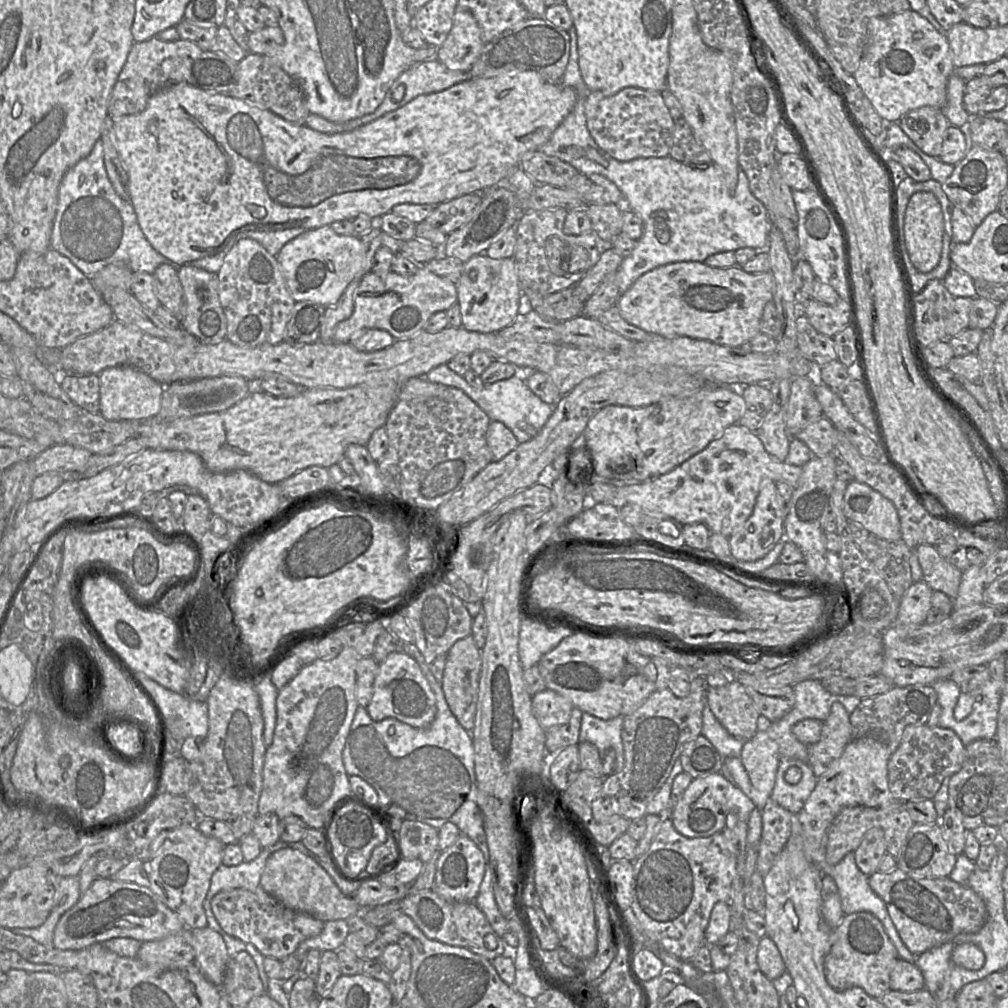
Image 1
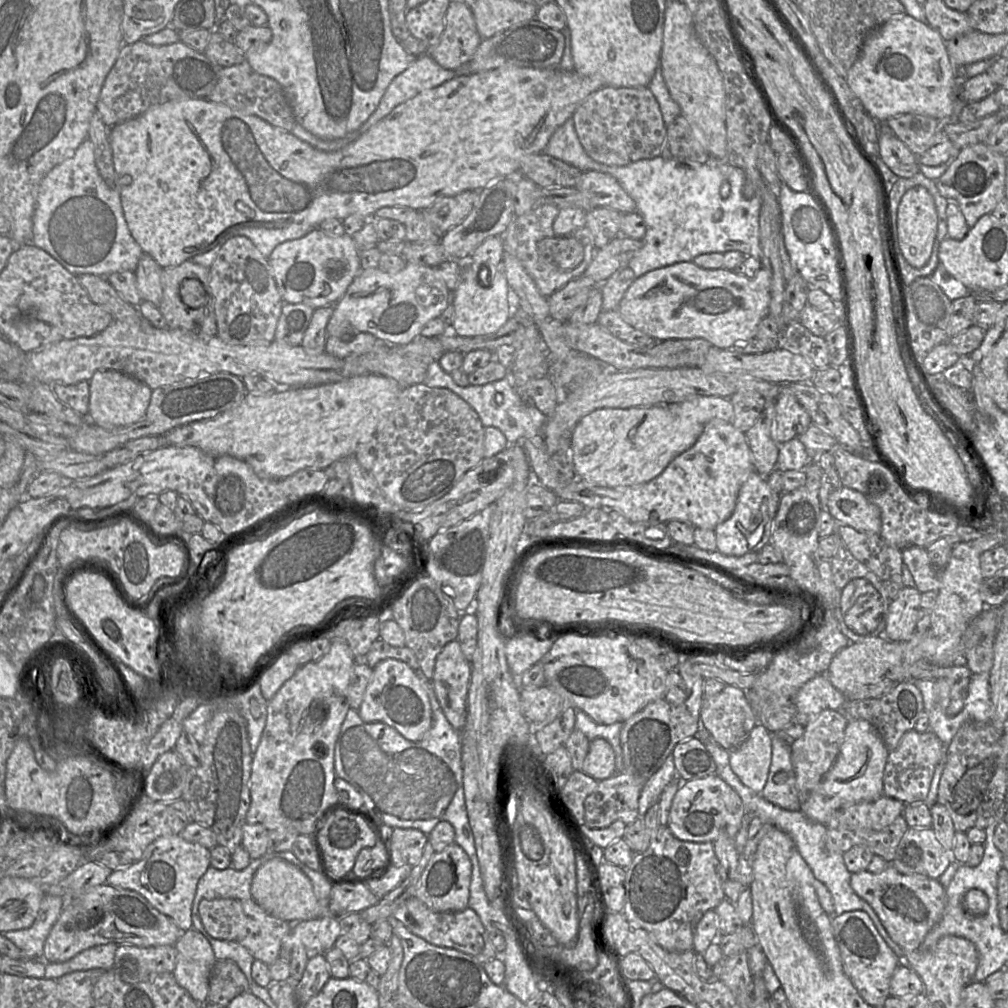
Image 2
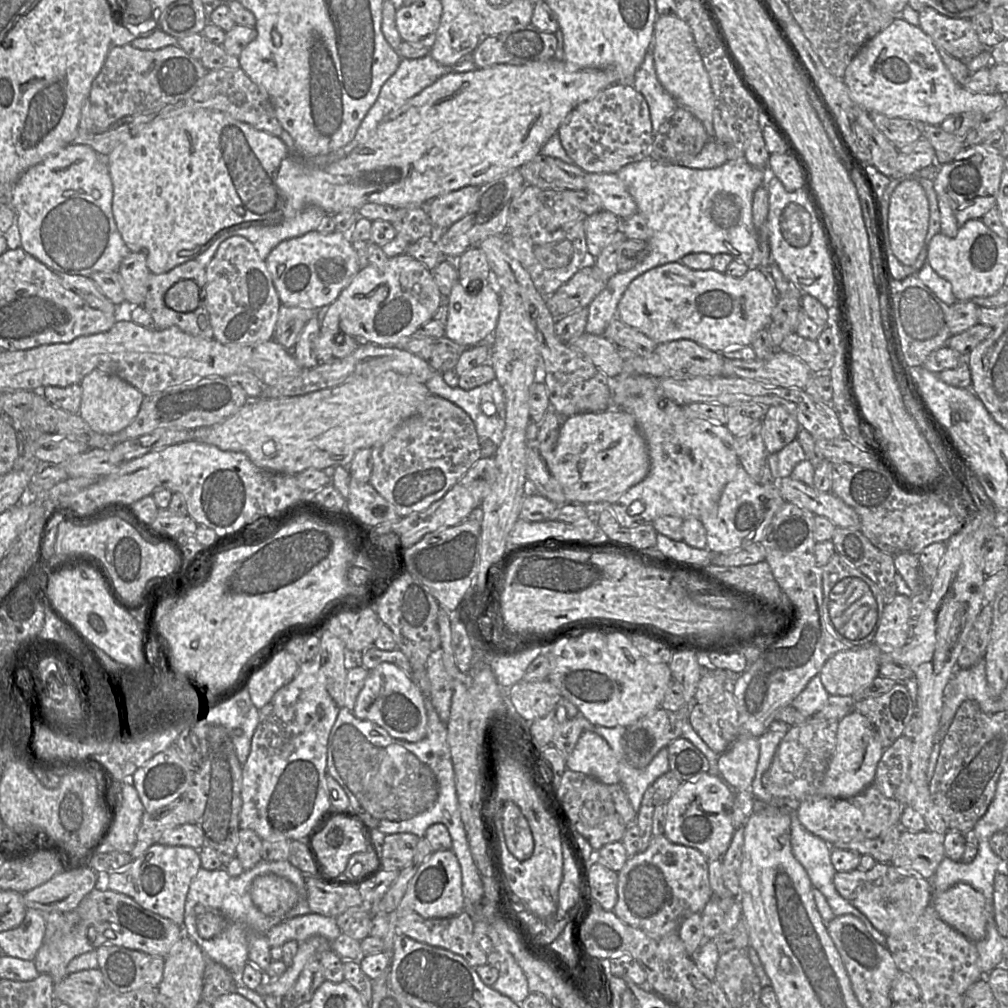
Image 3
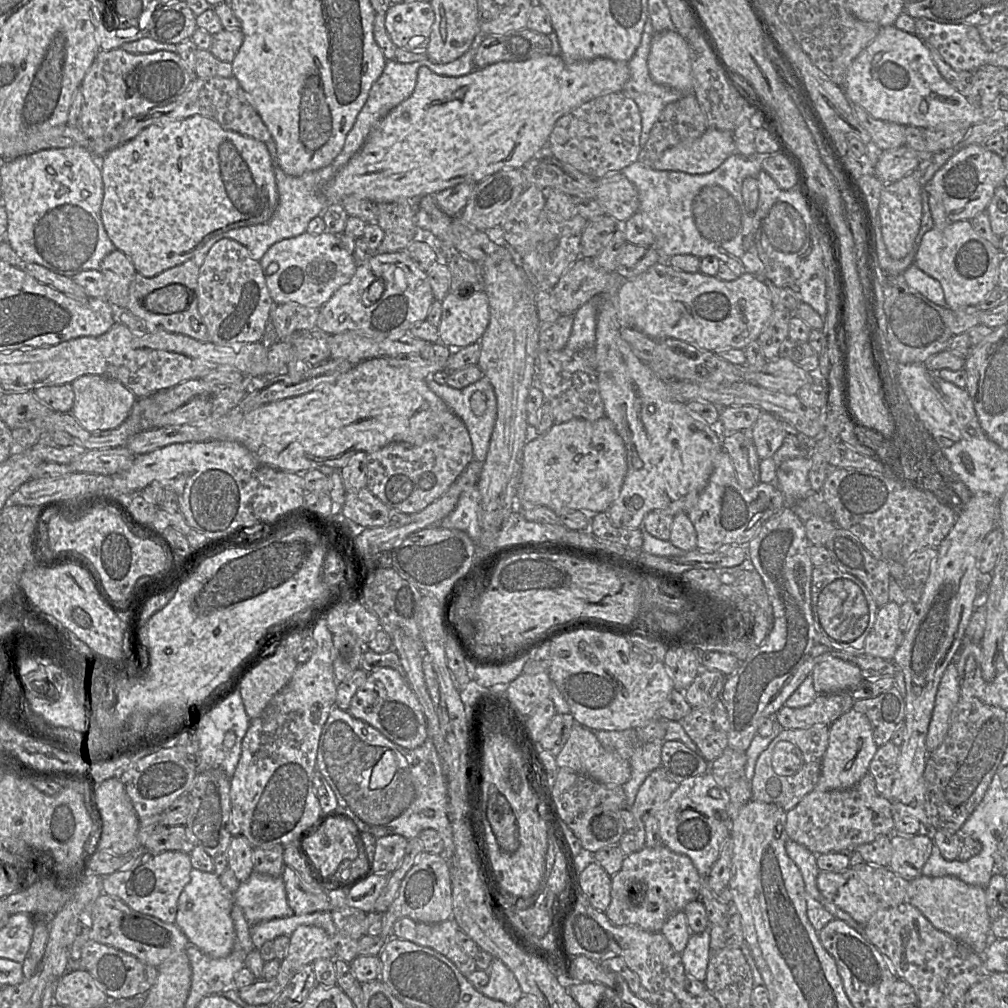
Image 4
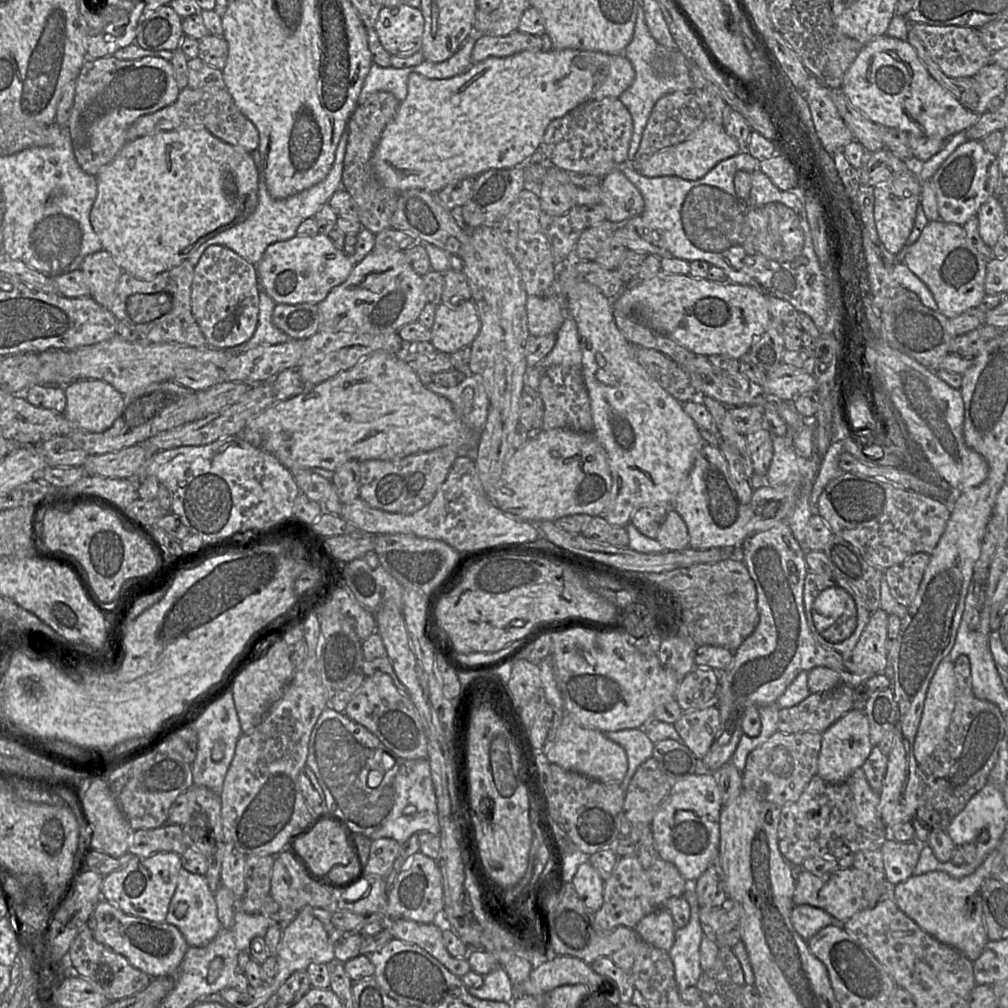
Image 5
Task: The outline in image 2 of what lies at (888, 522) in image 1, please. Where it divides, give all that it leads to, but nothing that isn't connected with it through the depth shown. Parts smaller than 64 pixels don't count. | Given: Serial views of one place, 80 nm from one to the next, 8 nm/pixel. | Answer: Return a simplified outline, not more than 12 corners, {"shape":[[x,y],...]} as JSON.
{"shape":[[842,487],[826,509],[841,525],[880,537],[881,510]]}

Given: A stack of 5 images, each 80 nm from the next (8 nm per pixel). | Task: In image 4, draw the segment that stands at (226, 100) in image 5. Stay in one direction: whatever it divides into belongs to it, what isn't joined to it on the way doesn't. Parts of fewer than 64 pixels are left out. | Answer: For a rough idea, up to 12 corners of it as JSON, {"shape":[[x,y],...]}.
{"shape":[[197,78],[177,100],[112,132],[121,145],[152,125],[200,115],[275,144],[238,80]]}

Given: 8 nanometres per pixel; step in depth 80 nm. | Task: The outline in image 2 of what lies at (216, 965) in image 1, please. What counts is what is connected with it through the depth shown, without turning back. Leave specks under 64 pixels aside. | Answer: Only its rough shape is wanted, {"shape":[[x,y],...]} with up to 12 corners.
{"shape":[[183,932],[174,978],[205,1004],[217,962],[204,934]]}

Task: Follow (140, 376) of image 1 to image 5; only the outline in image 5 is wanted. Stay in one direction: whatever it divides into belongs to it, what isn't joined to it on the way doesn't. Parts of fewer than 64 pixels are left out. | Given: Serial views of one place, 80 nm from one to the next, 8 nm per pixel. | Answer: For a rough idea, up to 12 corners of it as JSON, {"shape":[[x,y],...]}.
{"shape":[[103,380],[65,386],[63,416],[93,433],[109,429],[124,395]]}

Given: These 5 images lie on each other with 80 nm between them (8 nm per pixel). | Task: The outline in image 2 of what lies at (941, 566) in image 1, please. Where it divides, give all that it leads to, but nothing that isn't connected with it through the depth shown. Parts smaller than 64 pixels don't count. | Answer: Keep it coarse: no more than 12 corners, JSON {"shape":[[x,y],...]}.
{"shape":[[927,549],[902,552],[915,587],[924,594],[941,587]]}

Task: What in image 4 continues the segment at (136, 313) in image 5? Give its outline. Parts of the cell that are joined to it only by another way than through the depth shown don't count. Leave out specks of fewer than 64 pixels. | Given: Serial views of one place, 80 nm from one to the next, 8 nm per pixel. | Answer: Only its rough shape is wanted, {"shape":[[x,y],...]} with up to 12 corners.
{"shape":[[171,284],[149,293],[144,307],[173,314],[188,306],[188,290]]}

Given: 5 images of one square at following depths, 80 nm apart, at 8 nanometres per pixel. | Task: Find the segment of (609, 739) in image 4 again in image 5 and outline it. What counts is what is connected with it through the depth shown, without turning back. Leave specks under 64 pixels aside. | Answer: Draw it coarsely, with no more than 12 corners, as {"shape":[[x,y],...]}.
{"shape":[[642,729],[603,732],[626,752],[626,791],[638,767],[653,756],[654,743]]}

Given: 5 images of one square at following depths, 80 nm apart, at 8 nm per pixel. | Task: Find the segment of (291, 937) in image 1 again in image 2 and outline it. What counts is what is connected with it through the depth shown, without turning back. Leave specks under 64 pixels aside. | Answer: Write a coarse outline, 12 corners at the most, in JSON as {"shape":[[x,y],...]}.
{"shape":[[204,899],[206,937],[235,941],[268,966],[295,924],[253,899]]}

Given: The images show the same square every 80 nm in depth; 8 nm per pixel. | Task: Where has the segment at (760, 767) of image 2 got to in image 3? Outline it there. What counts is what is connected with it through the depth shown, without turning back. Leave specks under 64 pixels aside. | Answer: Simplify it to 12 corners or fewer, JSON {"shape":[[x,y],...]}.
{"shape":[[742,735],[718,759],[731,791],[749,791],[758,738]]}

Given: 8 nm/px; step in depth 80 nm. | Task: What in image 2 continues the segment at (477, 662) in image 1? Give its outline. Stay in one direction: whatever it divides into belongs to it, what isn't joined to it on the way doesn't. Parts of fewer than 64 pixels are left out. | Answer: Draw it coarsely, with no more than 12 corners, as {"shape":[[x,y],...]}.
{"shape":[[457,640],[436,658],[431,680],[455,730],[466,723],[471,664]]}

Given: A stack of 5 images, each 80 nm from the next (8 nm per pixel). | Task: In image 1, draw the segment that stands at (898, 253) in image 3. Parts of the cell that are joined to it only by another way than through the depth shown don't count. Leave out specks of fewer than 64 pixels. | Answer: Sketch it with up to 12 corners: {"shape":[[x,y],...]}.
{"shape":[[932,192],[914,193],[904,244],[922,273],[939,263],[944,221]]}

